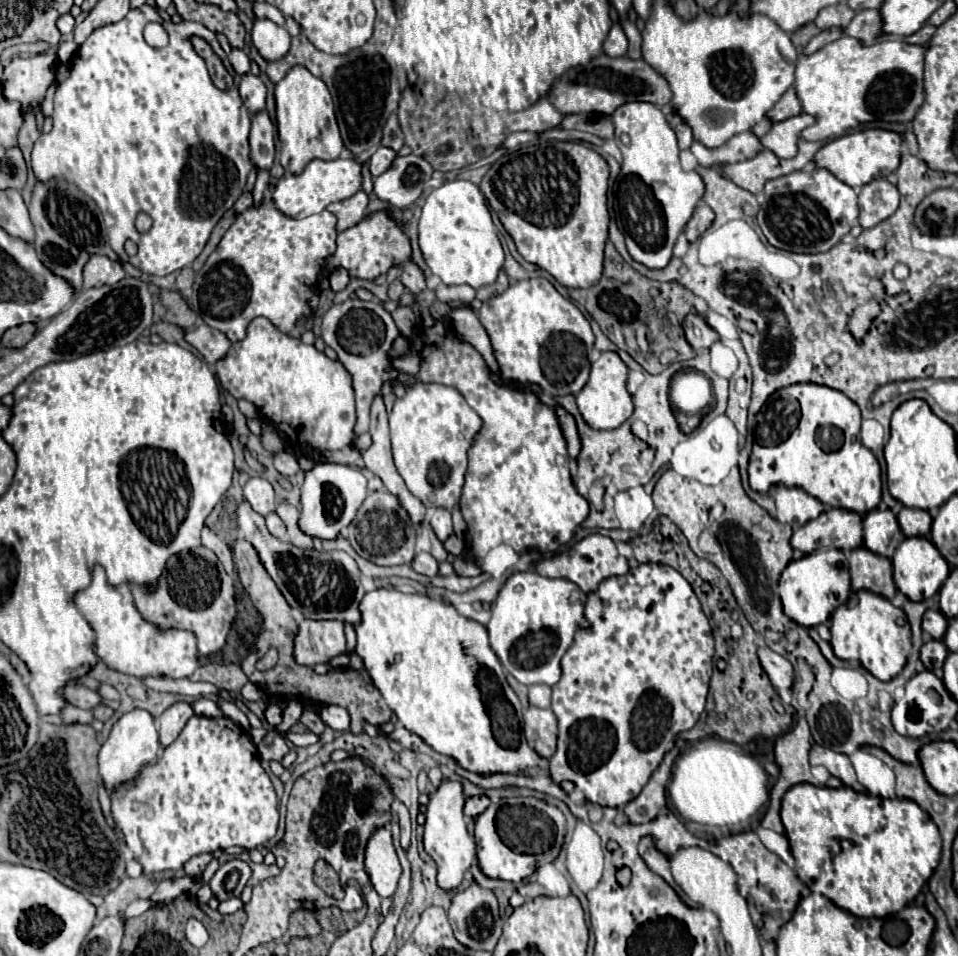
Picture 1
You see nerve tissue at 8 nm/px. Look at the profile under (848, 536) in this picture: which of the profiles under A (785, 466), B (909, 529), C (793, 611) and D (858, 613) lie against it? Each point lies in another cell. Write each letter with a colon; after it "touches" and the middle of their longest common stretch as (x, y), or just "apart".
A: touches (846, 509)
B: apart
C: touches (823, 549)
D: apart

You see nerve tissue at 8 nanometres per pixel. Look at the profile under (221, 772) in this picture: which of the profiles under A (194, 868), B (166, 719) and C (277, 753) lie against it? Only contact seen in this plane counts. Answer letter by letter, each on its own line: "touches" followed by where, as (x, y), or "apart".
A: touches (196, 854)
B: touches (179, 733)
C: touches (257, 752)

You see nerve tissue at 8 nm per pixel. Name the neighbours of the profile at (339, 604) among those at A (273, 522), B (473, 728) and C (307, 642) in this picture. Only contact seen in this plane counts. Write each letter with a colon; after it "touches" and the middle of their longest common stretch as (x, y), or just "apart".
A: touches (273, 535)
B: touches (360, 611)
C: touches (323, 619)

